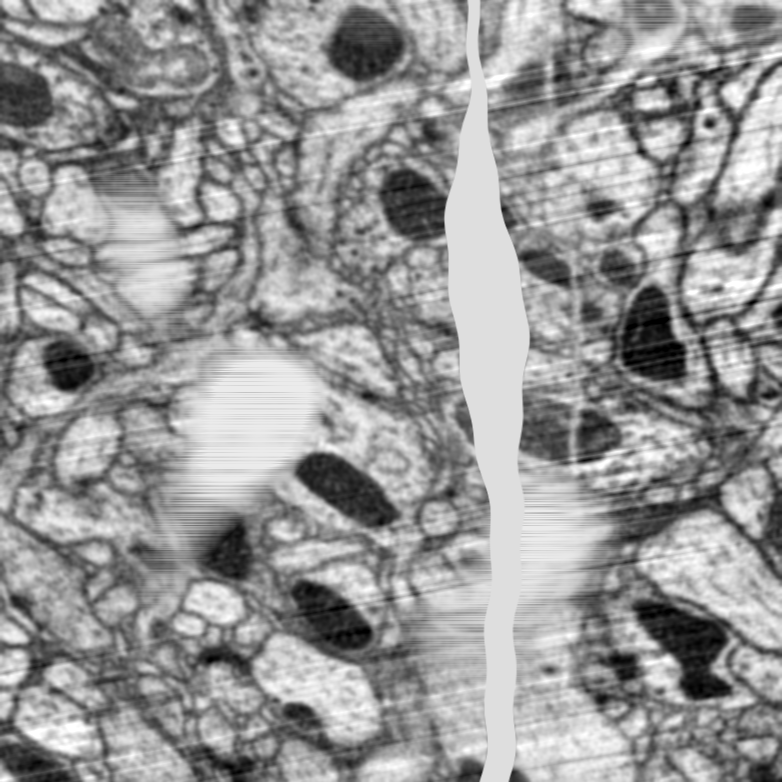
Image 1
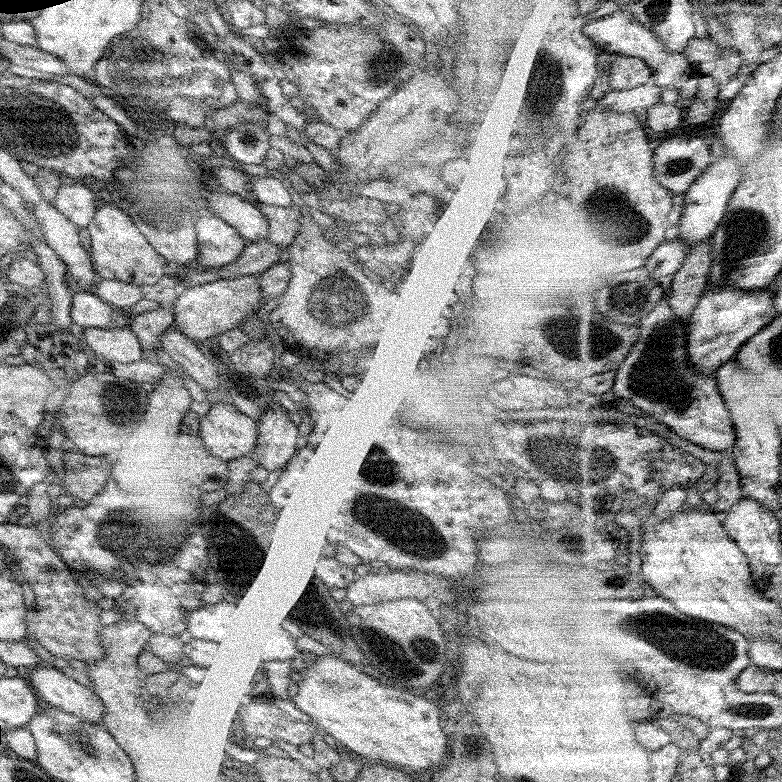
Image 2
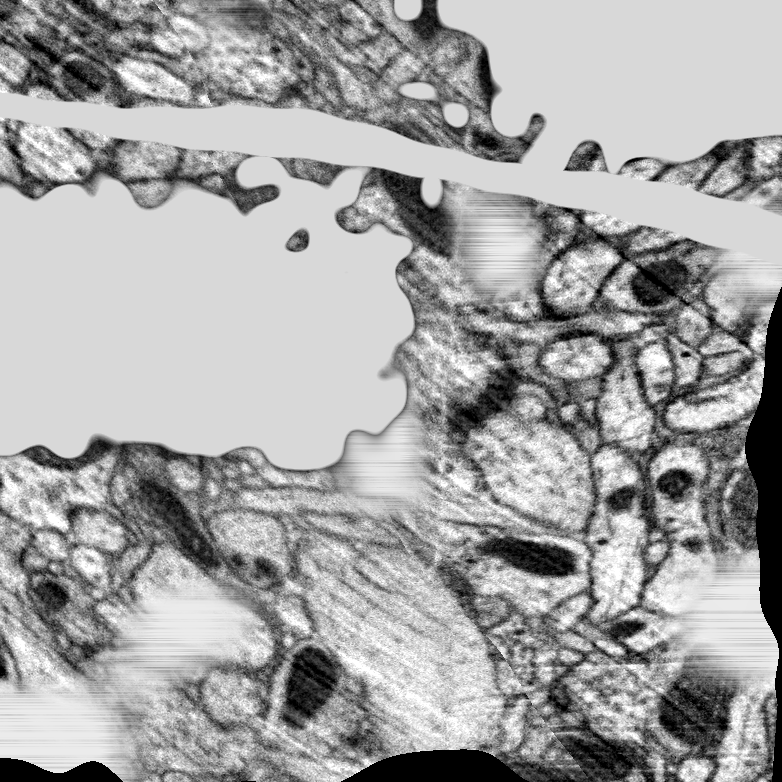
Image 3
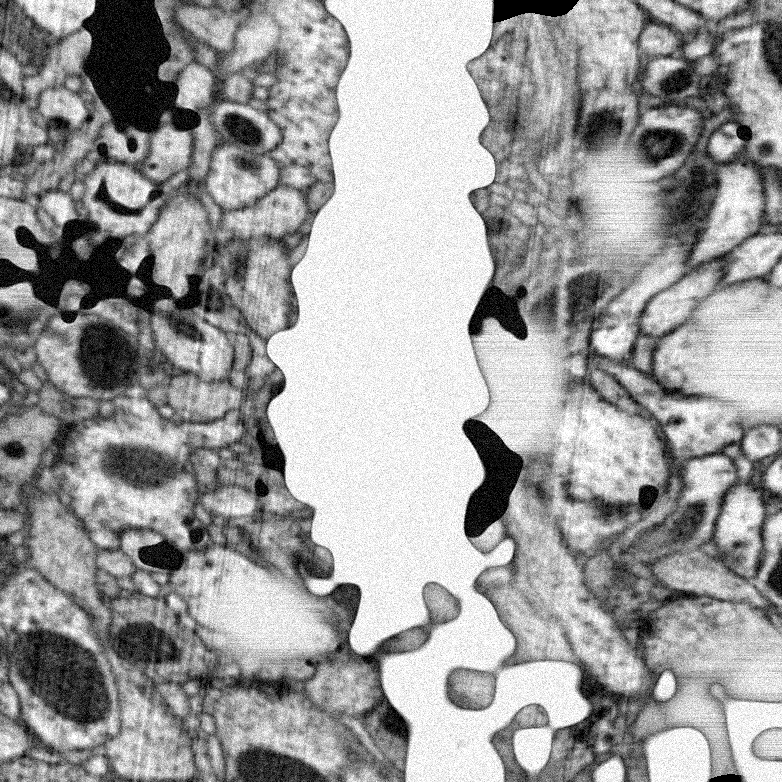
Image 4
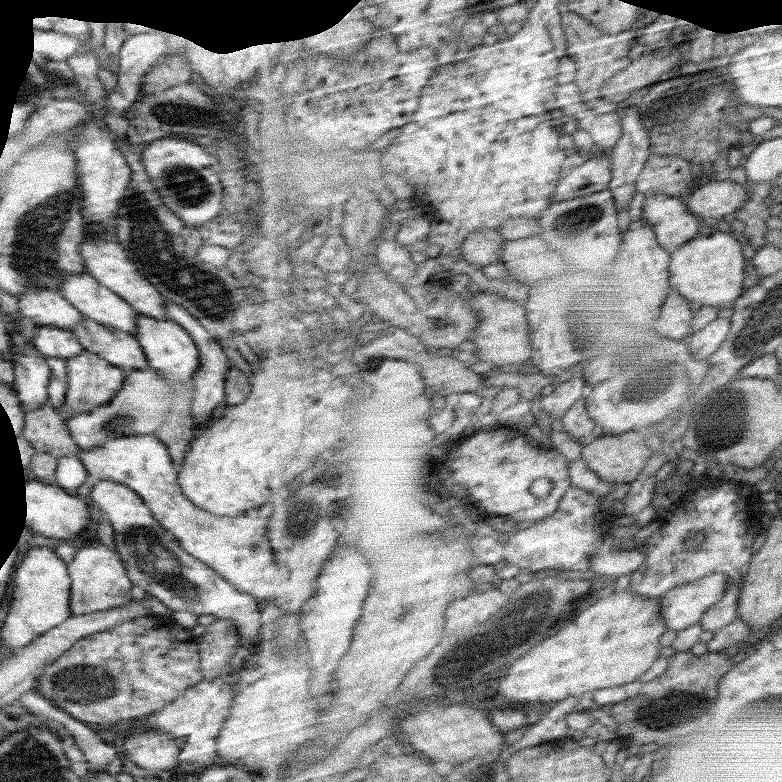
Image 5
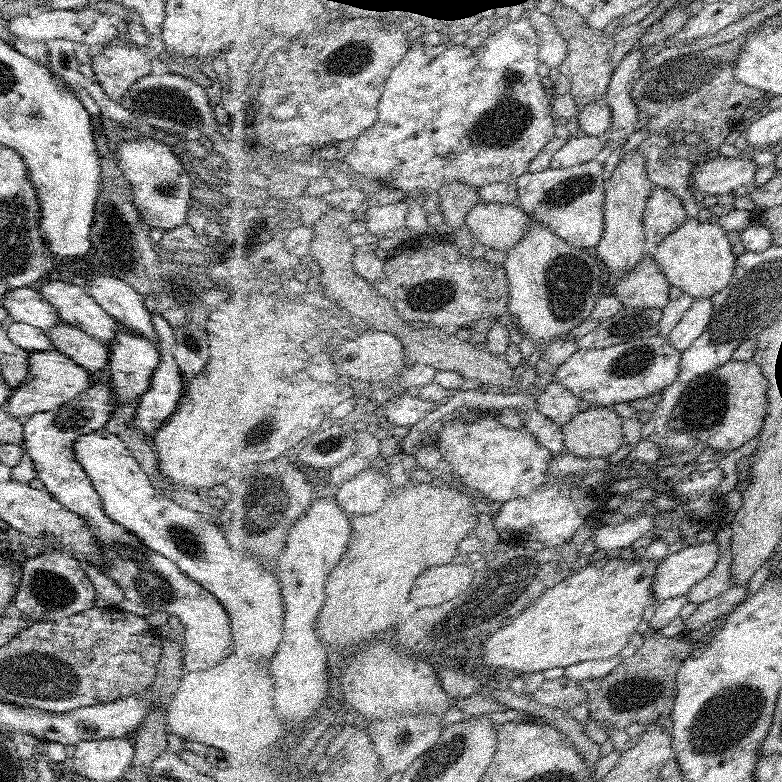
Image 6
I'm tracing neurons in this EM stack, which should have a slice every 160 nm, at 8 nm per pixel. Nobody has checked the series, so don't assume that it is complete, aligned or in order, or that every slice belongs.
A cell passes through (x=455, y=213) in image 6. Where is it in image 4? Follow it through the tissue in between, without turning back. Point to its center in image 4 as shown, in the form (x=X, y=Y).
(x=322, y=196)

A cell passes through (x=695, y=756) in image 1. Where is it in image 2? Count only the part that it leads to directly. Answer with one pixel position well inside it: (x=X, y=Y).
(x=694, y=775)

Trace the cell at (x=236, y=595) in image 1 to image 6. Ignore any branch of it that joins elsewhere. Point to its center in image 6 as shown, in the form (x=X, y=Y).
(x=677, y=576)

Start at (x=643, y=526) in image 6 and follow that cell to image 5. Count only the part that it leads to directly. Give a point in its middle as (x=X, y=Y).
(x=608, y=562)

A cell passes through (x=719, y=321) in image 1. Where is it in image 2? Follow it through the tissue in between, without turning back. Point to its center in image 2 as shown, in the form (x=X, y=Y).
(x=758, y=453)

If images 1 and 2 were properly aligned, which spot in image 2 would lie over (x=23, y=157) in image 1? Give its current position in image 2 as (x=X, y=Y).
(x=63, y=189)

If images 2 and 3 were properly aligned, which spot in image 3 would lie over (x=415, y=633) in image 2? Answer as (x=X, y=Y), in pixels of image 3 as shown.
(x=273, y=549)

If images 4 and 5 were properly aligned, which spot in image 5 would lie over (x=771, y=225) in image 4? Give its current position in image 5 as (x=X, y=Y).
(x=65, y=252)

